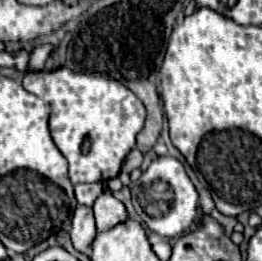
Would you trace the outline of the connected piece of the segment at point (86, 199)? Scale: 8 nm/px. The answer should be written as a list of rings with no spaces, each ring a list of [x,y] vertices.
[[[96,182],[96,184],[76,184],[74,192],[76,192],[78,204],[92,206],[94,200],[104,192],[104,184],[102,182]]]

